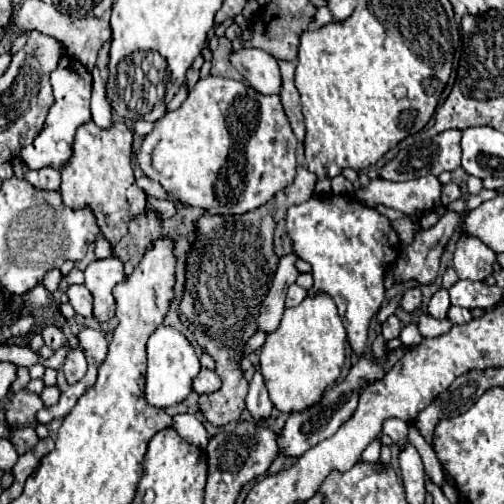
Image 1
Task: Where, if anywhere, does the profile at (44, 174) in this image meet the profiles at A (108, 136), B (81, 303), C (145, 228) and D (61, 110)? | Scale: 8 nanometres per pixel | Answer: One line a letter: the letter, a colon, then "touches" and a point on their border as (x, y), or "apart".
A: touches (60, 179)
B: apart
C: apart
D: touches (41, 168)

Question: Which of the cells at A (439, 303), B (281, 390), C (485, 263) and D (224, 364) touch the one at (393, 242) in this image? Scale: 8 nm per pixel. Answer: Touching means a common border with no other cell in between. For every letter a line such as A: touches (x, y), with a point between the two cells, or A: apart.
A: apart
B: touches (337, 312)
C: apart
D: touches (297, 203)

